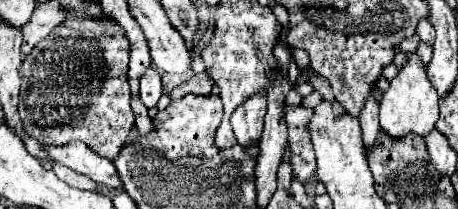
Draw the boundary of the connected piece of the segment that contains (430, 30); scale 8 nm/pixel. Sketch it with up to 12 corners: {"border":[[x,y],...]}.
{"border":[[424,17],[416,33],[424,43],[434,43],[434,27]]}

